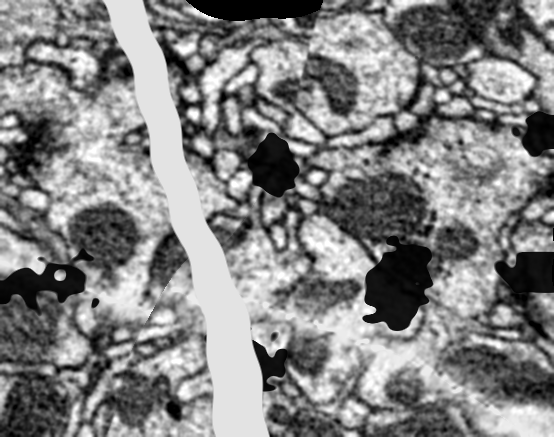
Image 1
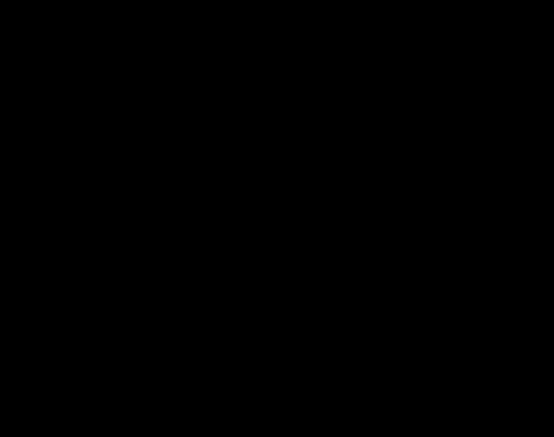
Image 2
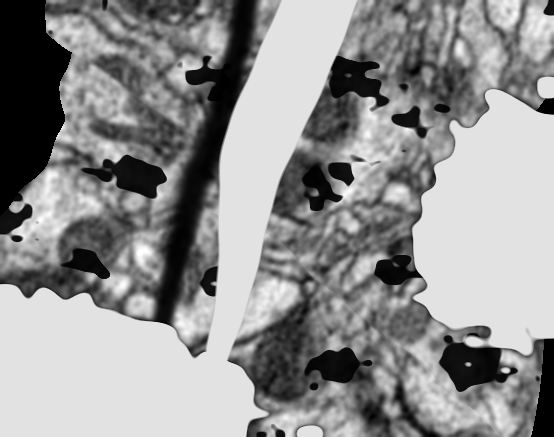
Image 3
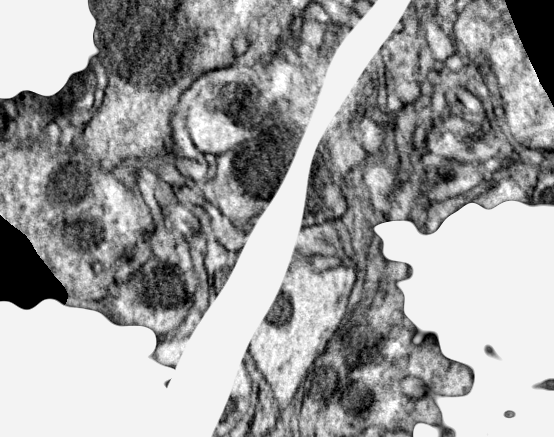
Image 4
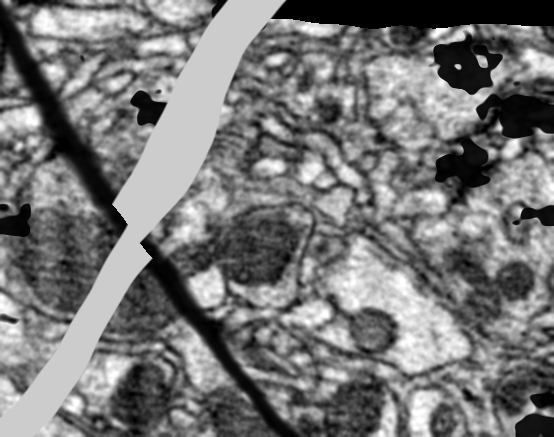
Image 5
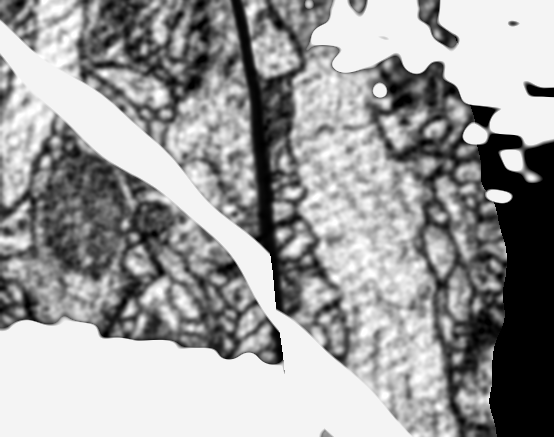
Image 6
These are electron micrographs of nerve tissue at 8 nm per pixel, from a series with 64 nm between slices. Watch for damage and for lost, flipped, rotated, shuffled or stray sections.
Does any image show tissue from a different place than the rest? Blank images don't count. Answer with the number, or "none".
6

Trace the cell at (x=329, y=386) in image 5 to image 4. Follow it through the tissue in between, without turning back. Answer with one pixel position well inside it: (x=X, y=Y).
(x=162, y=243)

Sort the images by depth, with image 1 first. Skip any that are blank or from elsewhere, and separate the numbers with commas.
1, 3, 4, 5

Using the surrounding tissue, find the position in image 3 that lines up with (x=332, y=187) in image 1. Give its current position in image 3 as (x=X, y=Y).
(x=324, y=313)

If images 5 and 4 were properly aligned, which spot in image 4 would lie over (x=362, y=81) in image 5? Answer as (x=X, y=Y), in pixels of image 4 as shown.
(x=491, y=187)

